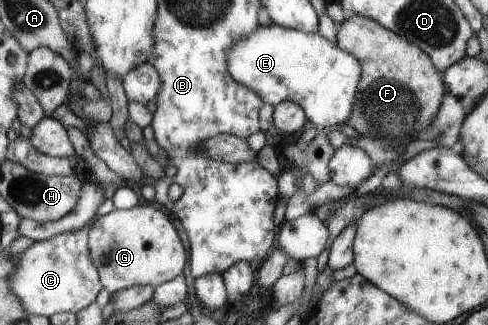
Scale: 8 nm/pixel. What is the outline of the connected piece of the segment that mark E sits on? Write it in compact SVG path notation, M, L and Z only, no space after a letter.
M282 25L263 26L253 34L243 36L227 54L230 77L259 93L262 99L276 107L283 101L295 102L304 110L308 125L335 130L348 122L355 111L355 96L362 84L362 63L350 52L318 32L303 31Z

